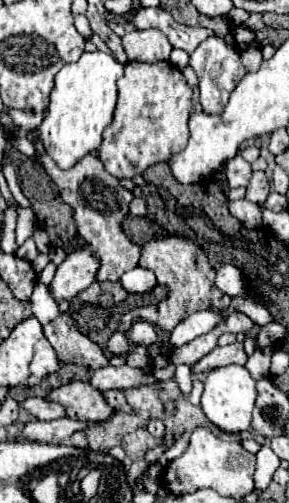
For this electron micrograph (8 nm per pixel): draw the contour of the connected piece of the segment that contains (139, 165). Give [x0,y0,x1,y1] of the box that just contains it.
[99,61,193,179]

